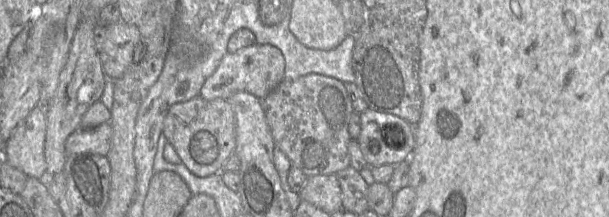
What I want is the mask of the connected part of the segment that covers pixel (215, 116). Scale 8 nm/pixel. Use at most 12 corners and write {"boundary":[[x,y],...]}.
{"boundary":[[228,100],[169,108],[163,134],[190,172],[221,173],[235,154]]}

